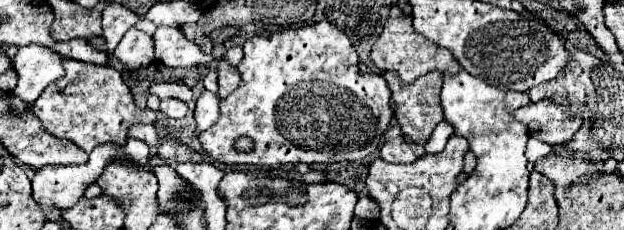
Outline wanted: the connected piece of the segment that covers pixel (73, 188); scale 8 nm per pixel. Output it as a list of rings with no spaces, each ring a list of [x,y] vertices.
[[[128,138],[128,142],[124,146],[110,146],[110,144],[96,146],[90,152],[90,160],[86,164],[82,164],[82,166],[44,166],[42,170],[36,172],[36,176],[32,180],[32,198],[38,204],[54,206],[54,208],[60,208],[60,210],[74,206],[74,202],[78,202],[80,196],[84,194],[86,186],[90,186],[102,174],[106,162],[110,162],[114,156],[128,156],[130,162],[138,162],[138,166],[146,166],[146,162],[148,162],[148,146],[144,142]]]

